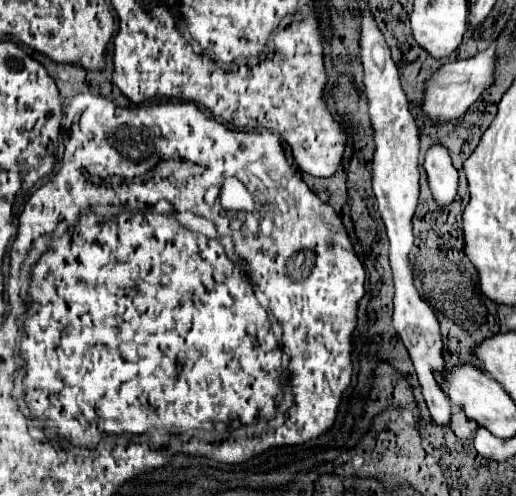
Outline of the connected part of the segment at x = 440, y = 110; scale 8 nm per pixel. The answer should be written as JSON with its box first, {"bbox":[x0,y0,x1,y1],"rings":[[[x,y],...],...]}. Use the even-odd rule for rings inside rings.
{"bbox":[424,44,496,122],"rings":[[[496,44],[478,52],[474,58],[464,62],[444,64],[424,88],[424,112],[438,122],[448,122],[460,118],[492,84],[494,84],[494,64],[496,64]]]}

